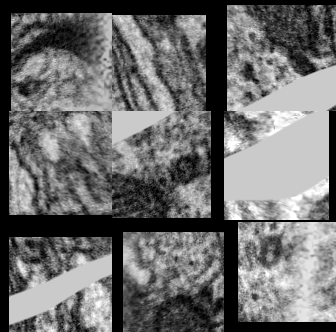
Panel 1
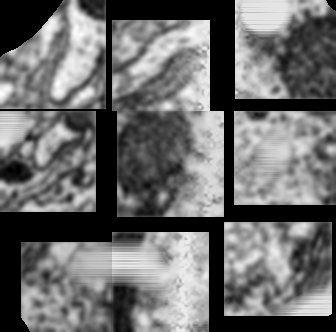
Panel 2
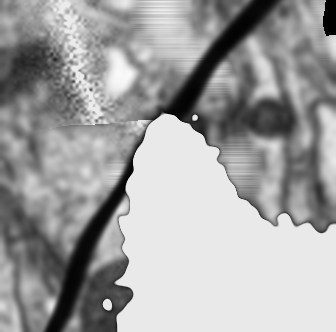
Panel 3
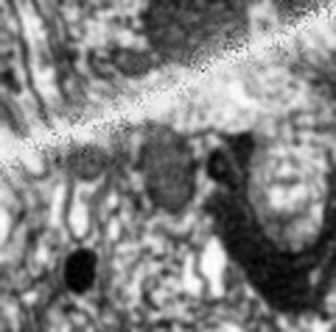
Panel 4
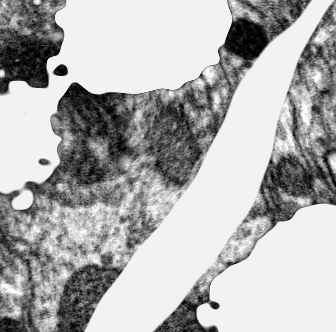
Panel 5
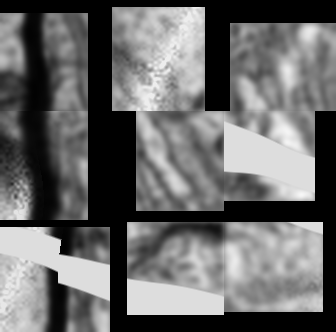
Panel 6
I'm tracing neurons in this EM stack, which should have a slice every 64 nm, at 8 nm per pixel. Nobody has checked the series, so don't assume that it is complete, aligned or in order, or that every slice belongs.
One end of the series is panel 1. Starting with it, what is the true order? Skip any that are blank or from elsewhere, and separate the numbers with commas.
1, 6, 2, 3, 4, 5

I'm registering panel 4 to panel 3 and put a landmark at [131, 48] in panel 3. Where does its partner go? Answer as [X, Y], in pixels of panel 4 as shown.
[210, 296]

